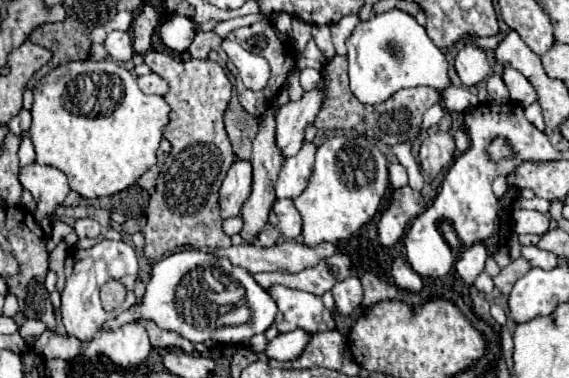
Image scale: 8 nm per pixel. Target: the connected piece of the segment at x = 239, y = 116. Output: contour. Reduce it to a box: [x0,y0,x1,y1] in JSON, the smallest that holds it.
[224,92,258,160]

